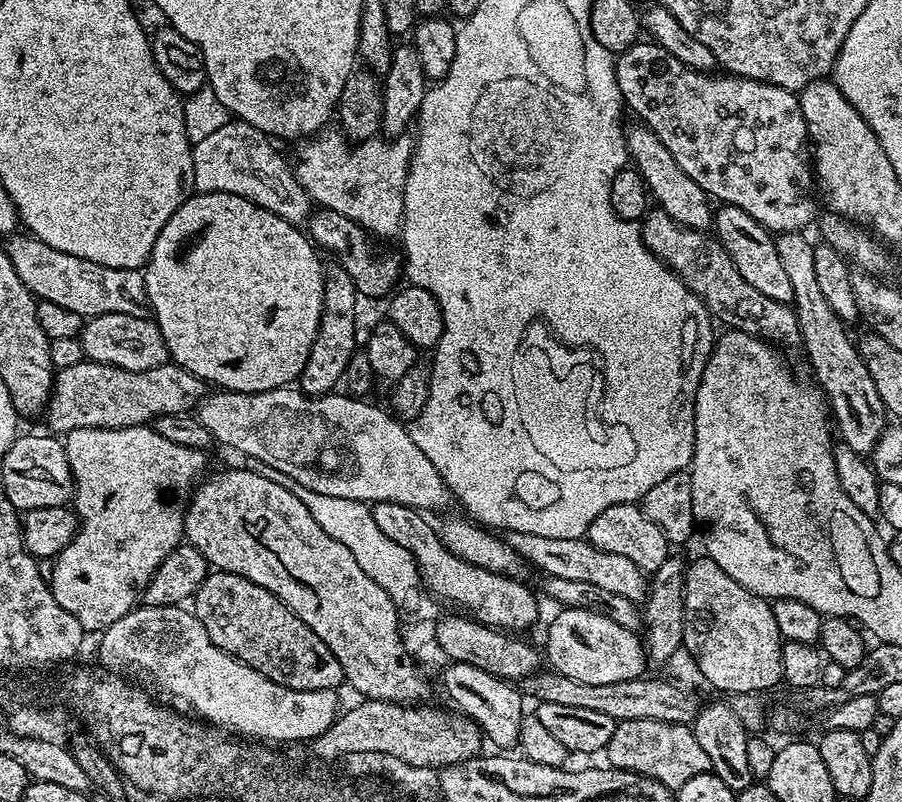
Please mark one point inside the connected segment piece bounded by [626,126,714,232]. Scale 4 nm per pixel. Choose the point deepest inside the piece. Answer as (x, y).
(675, 193)

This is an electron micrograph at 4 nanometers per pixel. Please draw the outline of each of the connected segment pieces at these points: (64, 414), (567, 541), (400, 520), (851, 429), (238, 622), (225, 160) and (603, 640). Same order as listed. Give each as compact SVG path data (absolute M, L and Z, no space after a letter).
M83 359L78 366L66 366L55 373L46 417L53 433L67 434L75 428L115 428L135 430L151 425L159 416L187 413L206 395L206 385L194 374L174 363L154 366L154 370L122 370L118 366Z
M507 533L508 545L527 560L529 565L541 568L545 577L571 578L582 582L590 582L601 590L611 590L622 598L643 601L648 594L649 577L630 558L622 554L610 554L606 550L598 550L587 538L542 538L538 534Z
M378 502L371 505L370 512L372 512L372 520L370 516L371 527L373 524L377 528L373 529L383 539L398 542L398 546L402 546L402 550L406 550L412 555L420 571L423 587L425 589L428 587L434 595L441 596L444 600L449 600L456 607L453 609L467 614L479 624L485 624L491 628L501 630L520 630L516 628L528 628L535 622L536 596L527 588L527 583L524 580L512 580L508 576L494 574L490 570L482 570L462 558L450 554L450 550L446 550L446 546L440 541L439 531L434 527L434 524L428 521L431 519L425 513L410 506L402 506L398 502Z
M782 232L775 237L776 249L778 250L778 259L782 261L782 267L786 269L786 275L790 278L790 283L794 289L794 298L791 307L794 309L798 318L800 327L800 344L804 352L808 355L808 364L812 367L815 383L821 392L824 393L824 399L827 400L830 409L831 419L834 421L835 431L839 439L850 450L854 450L859 456L867 457L875 450L875 444L886 427L886 413L882 398L878 398L878 390L874 386L874 378L870 378L870 370L866 370L866 362L858 354L855 341L846 329L845 321L834 314L834 310L826 302L822 294L822 289L818 283L818 278L814 275L814 247L808 244L806 235L800 232Z
M219 570L209 571L208 577L202 582L202 586L196 591L194 597L195 616L206 626L206 634L210 634L210 642L218 646L223 652L228 652L235 660L241 660L243 664L249 664L258 674L270 678L283 688L298 690L299 692L313 692L314 690L336 690L339 684L345 683L344 667L334 658L330 646L302 622L286 607L278 597L270 594L262 586L250 582L250 578L242 578L238 574L221 572Z
M232 118L214 134L192 146L196 192L229 192L254 201L258 206L300 226L314 211L314 201L296 180L293 167L276 153L273 141L245 120Z
M565 608L557 613L557 616L552 620L552 625L548 628L548 641L542 644L547 663L548 660L552 663L549 664L551 671L558 672L566 678L574 678L574 682L590 682L591 684L639 680L645 675L646 645L633 629L618 626L618 622L606 618L606 614L598 614L590 610Z

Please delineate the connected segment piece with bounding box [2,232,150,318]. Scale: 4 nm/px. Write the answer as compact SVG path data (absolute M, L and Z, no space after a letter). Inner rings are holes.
M15 232L5 239L2 250L10 258L18 278L37 299L55 302L79 316L91 318L102 314L130 314L149 317L144 273L137 268L102 266L65 251L54 250L26 232Z

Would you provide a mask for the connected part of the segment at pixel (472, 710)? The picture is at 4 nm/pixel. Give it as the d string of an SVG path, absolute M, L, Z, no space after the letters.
M455 662L447 665L444 672L444 692L453 700L455 707L470 717L482 733L483 739L493 744L496 750L512 750L519 745L522 722L526 715L525 697L515 683L486 674L478 666L466 666Z

